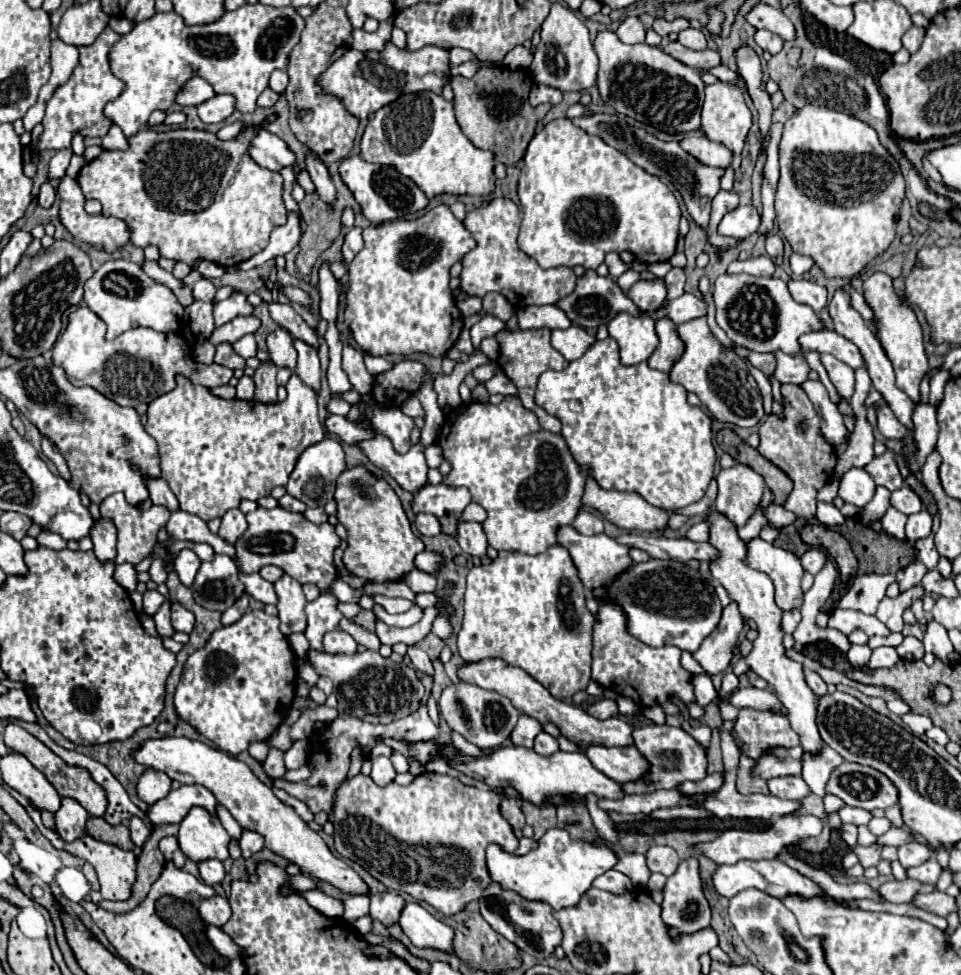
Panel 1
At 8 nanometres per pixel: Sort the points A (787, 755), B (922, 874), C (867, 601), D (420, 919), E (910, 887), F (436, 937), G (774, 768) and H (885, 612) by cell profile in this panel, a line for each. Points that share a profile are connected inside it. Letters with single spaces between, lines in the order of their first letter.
A G
B
C
D F
E
H

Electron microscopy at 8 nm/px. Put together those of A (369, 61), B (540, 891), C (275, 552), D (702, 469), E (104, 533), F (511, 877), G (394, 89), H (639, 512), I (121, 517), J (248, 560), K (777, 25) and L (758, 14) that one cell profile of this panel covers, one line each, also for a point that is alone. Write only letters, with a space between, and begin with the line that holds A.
A G
B F
C J
D
E
H
I
K L

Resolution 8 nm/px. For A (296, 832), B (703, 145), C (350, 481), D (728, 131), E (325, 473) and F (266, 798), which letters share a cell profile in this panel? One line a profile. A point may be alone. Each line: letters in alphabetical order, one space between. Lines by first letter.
A F
B
C
D
E

